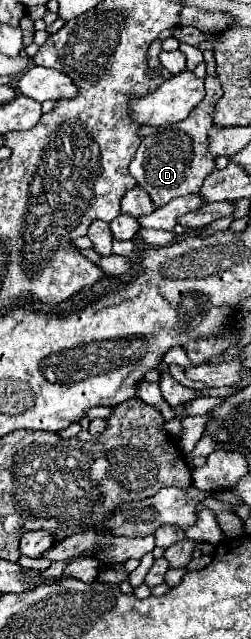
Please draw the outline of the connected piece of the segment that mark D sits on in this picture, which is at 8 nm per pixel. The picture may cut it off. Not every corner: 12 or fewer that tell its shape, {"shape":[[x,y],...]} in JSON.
{"shape":[[222,87],[144,137],[132,177],[156,207],[198,193],[216,167],[208,133]]}

